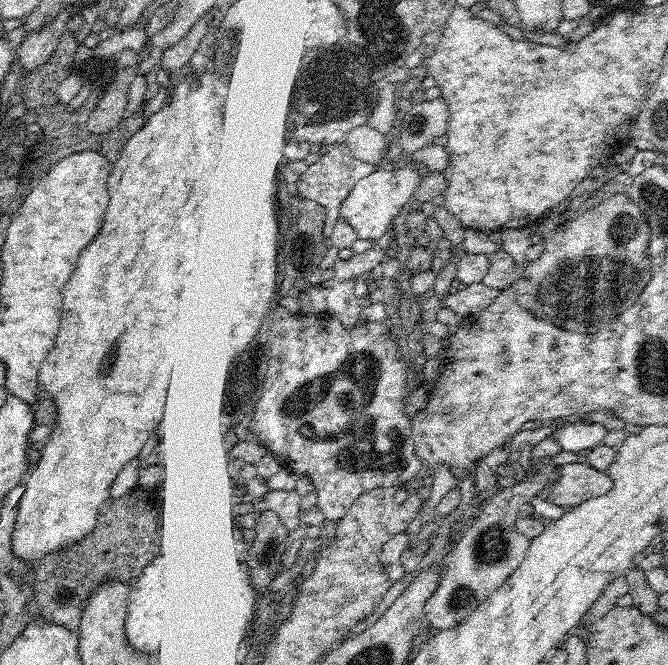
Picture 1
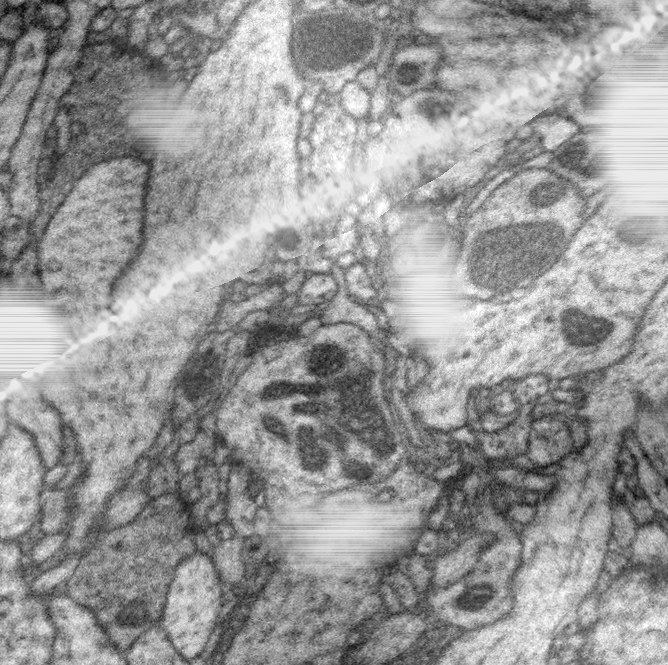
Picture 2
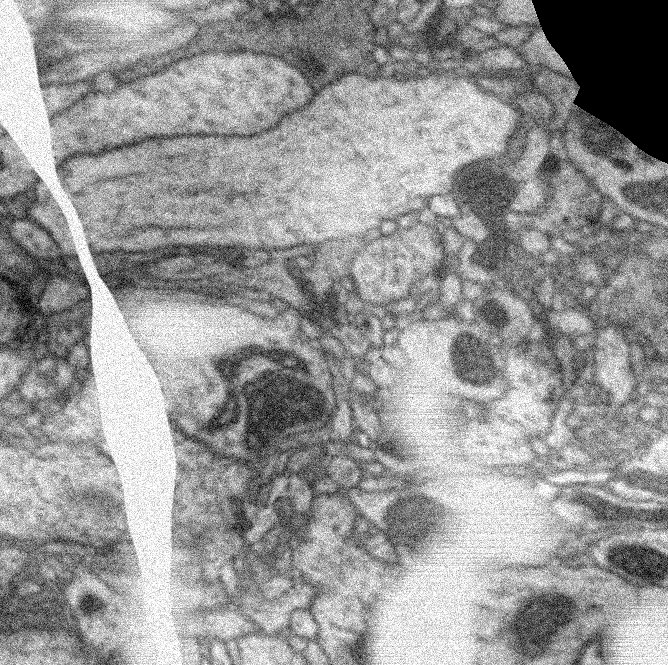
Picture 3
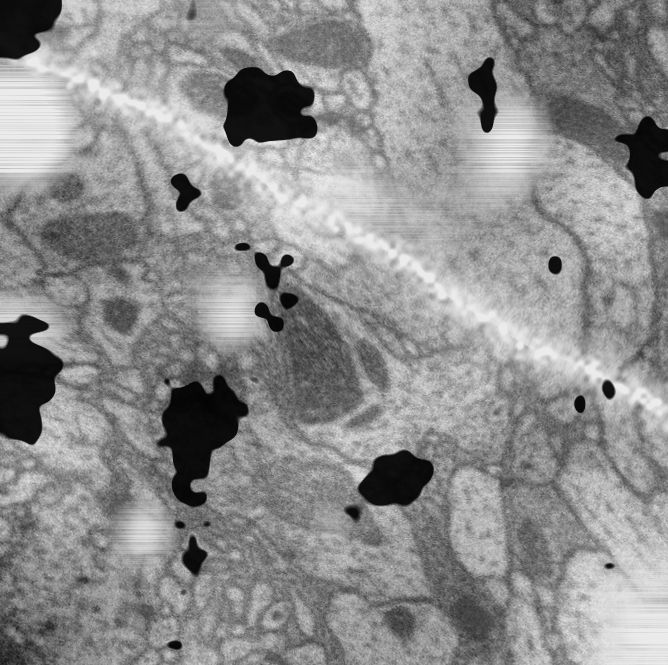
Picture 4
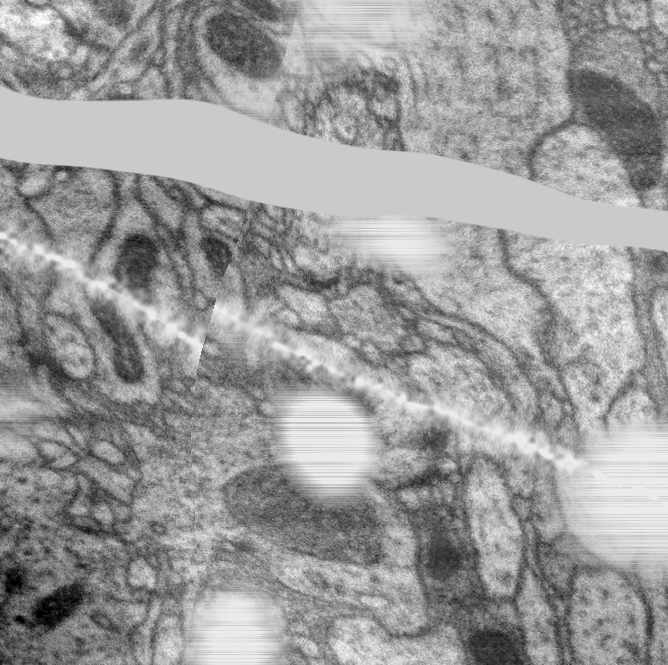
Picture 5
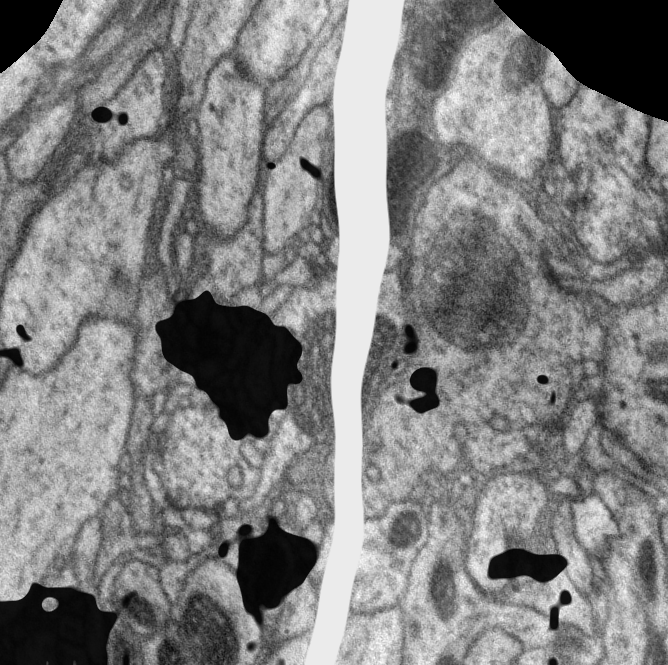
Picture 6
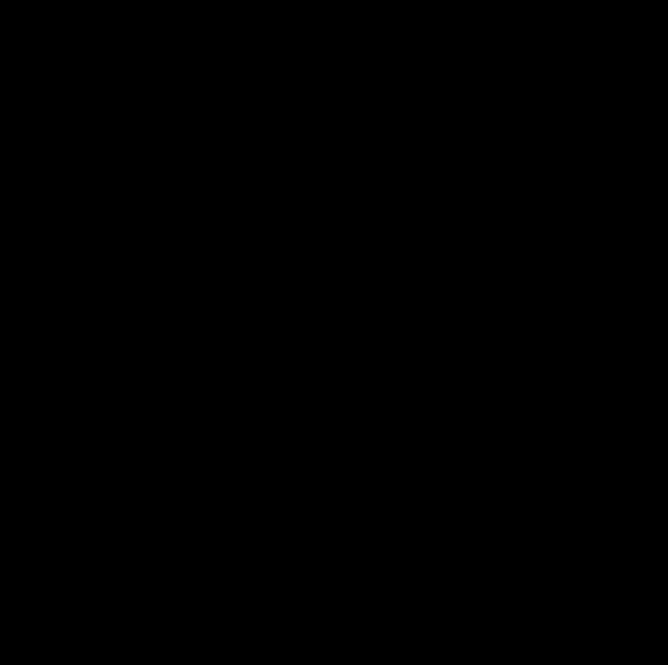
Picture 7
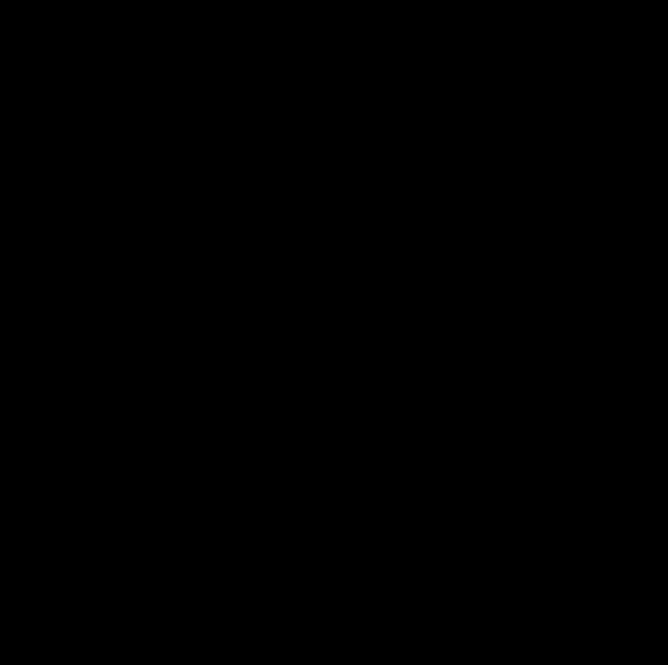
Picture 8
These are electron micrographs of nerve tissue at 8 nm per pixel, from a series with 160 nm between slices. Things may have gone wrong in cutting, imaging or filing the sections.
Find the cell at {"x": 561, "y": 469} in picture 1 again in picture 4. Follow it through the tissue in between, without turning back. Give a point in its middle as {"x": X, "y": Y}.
{"x": 81, "y": 608}

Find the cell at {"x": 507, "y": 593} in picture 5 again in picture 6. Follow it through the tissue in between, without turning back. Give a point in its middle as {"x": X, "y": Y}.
{"x": 289, "y": 194}

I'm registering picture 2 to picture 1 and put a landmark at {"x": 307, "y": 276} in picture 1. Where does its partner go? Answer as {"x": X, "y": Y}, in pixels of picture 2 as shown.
{"x": 266, "y": 273}

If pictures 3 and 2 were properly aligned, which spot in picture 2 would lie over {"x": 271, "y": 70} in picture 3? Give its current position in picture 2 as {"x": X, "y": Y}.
{"x": 97, "y": 190}

